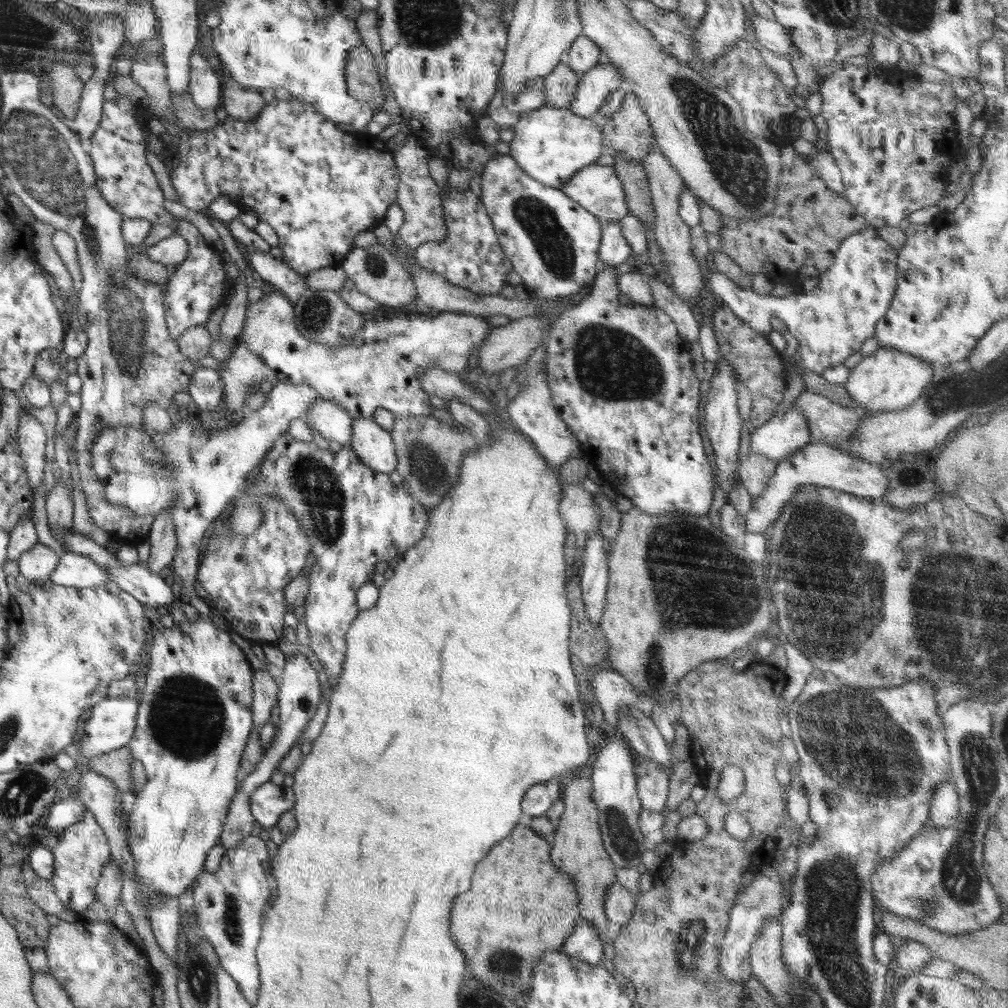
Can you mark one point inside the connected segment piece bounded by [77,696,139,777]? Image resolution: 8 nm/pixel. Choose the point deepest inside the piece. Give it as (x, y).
(112, 725)

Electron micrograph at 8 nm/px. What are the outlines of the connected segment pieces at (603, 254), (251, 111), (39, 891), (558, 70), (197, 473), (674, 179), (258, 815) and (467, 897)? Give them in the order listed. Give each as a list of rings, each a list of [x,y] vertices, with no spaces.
[[[608,223],[608,226],[601,233],[599,263],[616,267],[628,261],[632,253],[628,242],[623,238],[620,223]]]
[[[230,78],[222,83],[220,106],[224,107],[232,118],[242,122],[252,122],[258,118],[258,114],[266,106],[266,101],[258,90],[243,87]]]
[[[27,863],[25,866],[25,881],[33,901],[48,914],[54,914],[60,921],[74,922],[76,911],[70,910],[56,896],[50,880],[37,875]]]
[[[564,61],[558,63],[550,74],[544,76],[544,105],[554,108],[568,107],[574,100],[574,92],[578,86],[580,75],[574,72]]]
[[[280,382],[266,395],[268,400],[259,410],[247,411],[243,421],[225,430],[210,430],[198,421],[192,427],[185,416],[164,433],[147,432],[143,427],[132,425],[118,425],[102,429],[90,449],[94,474],[98,474],[98,482],[105,487],[106,499],[110,503],[137,516],[150,514],[154,518],[167,509],[178,540],[171,562],[174,564],[174,575],[182,580],[178,594],[198,609],[202,619],[210,619],[214,625],[220,620],[194,589],[204,532],[211,529],[212,522],[223,514],[232,498],[243,492],[247,474],[259,466],[278,437],[288,430],[290,421],[301,417],[318,399],[316,390],[308,385]]]
[[[652,146],[650,152],[643,158],[642,165],[646,169],[648,177],[648,186],[651,194],[651,202],[655,208],[656,220],[653,234],[655,242],[662,253],[663,262],[667,267],[668,274],[672,277],[672,284],[676,288],[675,295],[678,296],[686,305],[700,305],[700,292],[704,288],[706,278],[702,275],[699,263],[693,258],[693,247],[691,244],[691,228],[682,221],[679,215],[678,197],[682,189],[688,188],[684,180],[680,178],[677,170],[674,170],[671,162],[662,156],[658,146]]]
[[[268,783],[254,790],[250,796],[250,811],[256,824],[262,826],[266,834],[276,825],[285,812],[293,808],[296,797],[292,788]]]
[[[516,825],[510,836],[498,842],[490,854],[478,862],[478,870],[472,876],[472,888],[464,894],[458,894],[450,917],[450,935],[464,953],[464,962],[472,962],[476,972],[484,978],[482,984],[488,984],[498,994],[506,998],[516,998],[521,1002],[526,985],[532,977],[534,965],[548,949],[564,949],[566,939],[576,927],[580,911],[578,893],[574,888],[574,877],[558,871],[551,860],[550,844],[546,839],[524,825]]]

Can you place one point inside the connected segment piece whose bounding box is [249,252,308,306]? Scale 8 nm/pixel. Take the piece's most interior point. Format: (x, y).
(279, 275)

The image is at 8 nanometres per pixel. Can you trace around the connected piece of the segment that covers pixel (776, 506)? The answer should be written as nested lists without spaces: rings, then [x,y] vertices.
[[[811,442],[802,450],[794,452],[788,460],[777,463],[775,474],[772,474],[772,478],[768,480],[766,490],[758,498],[752,497],[750,511],[743,514],[746,519],[745,532],[766,533],[770,525],[779,517],[782,507],[796,495],[798,487],[814,483],[870,499],[880,499],[885,492],[888,492],[888,477],[880,465],[851,457],[848,453],[830,445]]]

